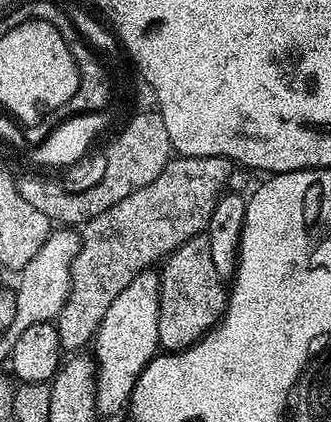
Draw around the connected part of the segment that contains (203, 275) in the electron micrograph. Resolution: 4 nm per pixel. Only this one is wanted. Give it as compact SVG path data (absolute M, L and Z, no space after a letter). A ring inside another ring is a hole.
M200 235L181 243L162 262L159 278L159 318L157 335L167 351L185 351L219 324L227 310L228 290L217 271L211 254L211 242ZM164 264L164 265L163 265Z

